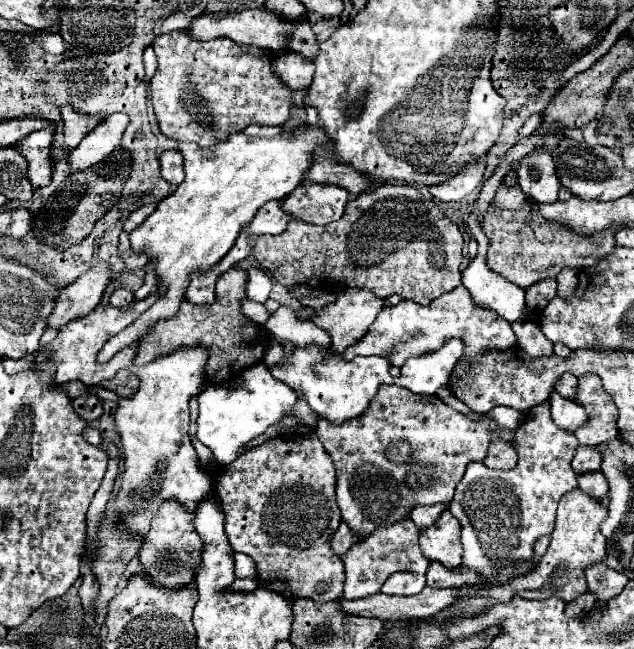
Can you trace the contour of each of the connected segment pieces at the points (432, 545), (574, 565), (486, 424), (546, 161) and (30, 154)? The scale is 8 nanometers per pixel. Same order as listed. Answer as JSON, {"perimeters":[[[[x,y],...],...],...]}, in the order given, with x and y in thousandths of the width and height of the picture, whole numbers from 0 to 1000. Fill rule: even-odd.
{"perimeters":[[[[700,786],[685,810],[662,820],[662,844],[672,860],[694,863],[707,875],[729,869],[729,838],[726,838],[726,804]]],[[[915,752],[890,761],[880,777],[877,814],[868,823],[864,851],[852,860],[852,869],[842,878],[842,884],[820,888],[795,903],[760,906],[738,928],[719,928],[713,937],[700,937],[700,940],[694,940],[675,952],[666,952],[666,955],[672,955],[672,961],[678,961],[678,965],[700,965],[719,952],[751,952],[782,931],[804,928],[811,918],[820,918],[830,924],[845,924],[845,912],[855,912],[858,921],[880,918],[890,928],[902,928],[905,921],[912,921],[915,915],[924,912],[921,872],[931,872],[934,866],[950,866],[956,860],[956,832],[946,820],[946,804],[953,801],[956,792],[959,792],[959,780],[953,773],[927,764]]],[[[599,592],[593,610],[580,622],[580,632],[568,638],[568,644],[546,647],[539,653],[527,653],[517,647],[505,647],[498,656],[498,669],[505,672],[514,696],[521,700],[527,718],[530,718],[530,770],[539,789],[539,801],[555,810],[568,823],[568,829],[577,829],[593,814],[615,810],[628,801],[644,798],[650,780],[666,777],[707,777],[713,770],[716,752],[732,733],[732,724],[738,712],[760,712],[770,700],[770,687],[776,681],[776,669],[782,669],[789,678],[801,684],[814,684],[814,666],[782,656],[782,650],[770,641],[760,647],[741,647],[738,641],[713,632],[703,626],[691,610],[669,613],[669,607],[650,607],[647,601],[637,601],[625,592]],[[618,678],[637,678],[650,687],[653,706],[644,715],[615,715],[609,706],[609,690]]],[[[839,231],[814,259],[820,290],[845,311],[877,311],[883,277],[877,271],[877,250],[868,231]]],[[[76,194],[47,206],[28,219],[28,231],[44,243],[44,274],[54,293],[60,287],[76,287],[82,277],[82,231],[85,225],[85,197]]]]}

